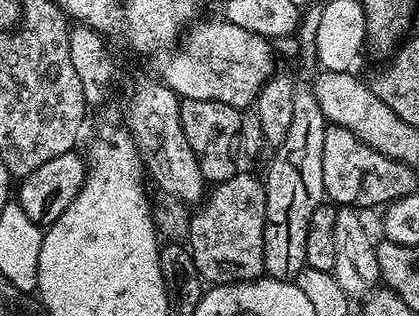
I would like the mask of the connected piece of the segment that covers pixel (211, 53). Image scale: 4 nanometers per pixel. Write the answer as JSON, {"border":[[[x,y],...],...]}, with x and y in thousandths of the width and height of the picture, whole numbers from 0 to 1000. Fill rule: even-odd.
{"border":[[[532,60],[482,66],[446,108],[439,158],[403,187],[387,241],[389,266],[432,313],[501,313],[575,351],[589,348],[589,332],[609,323],[621,282],[661,215],[649,184],[652,133]]]}

